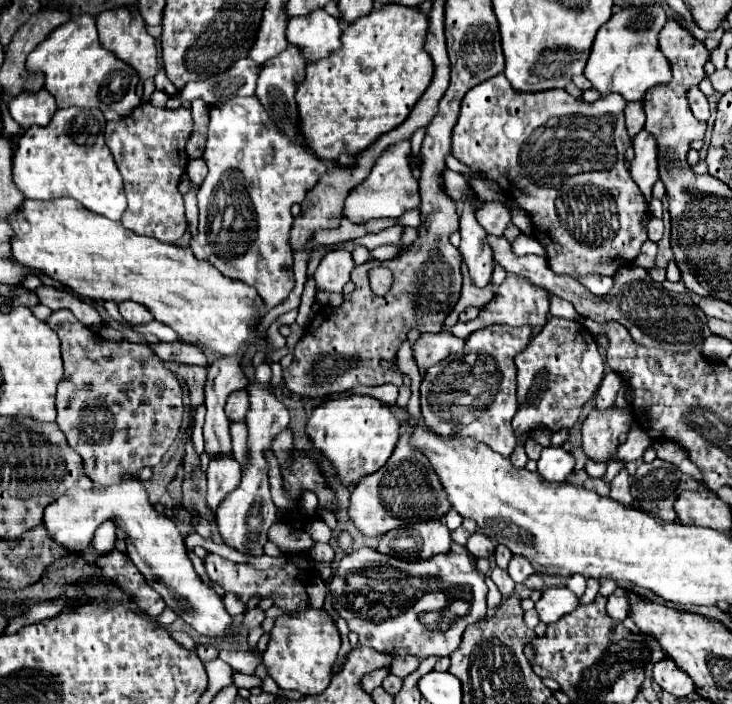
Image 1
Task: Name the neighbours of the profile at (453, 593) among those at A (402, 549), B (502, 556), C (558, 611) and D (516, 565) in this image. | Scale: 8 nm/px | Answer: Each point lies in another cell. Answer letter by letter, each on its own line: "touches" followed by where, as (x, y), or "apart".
A: touches (412, 560)
B: apart
C: apart
D: apart

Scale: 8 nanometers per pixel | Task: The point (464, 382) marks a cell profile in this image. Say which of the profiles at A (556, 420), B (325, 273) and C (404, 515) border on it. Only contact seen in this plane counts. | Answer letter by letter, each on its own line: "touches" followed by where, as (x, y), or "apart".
A: touches (518, 399)
B: apart
C: touches (419, 408)

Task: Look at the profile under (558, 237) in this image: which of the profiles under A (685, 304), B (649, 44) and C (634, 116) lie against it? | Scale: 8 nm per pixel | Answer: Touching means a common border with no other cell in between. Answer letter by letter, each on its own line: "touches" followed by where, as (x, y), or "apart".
A: touches (559, 272)
B: touches (618, 94)
C: touches (625, 122)

